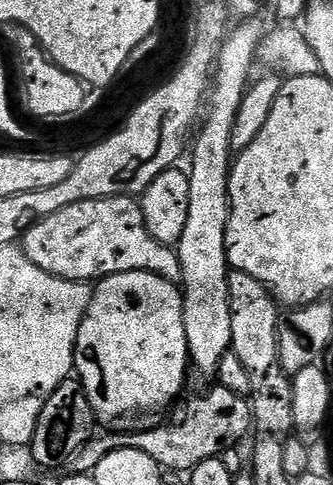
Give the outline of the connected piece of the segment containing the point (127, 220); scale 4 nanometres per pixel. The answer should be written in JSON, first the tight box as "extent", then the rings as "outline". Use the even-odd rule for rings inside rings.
{"extent":[22,195,182,284],"outline":[[[130,195],[102,197],[90,201],[78,201],[78,205],[66,205],[66,209],[38,221],[29,231],[25,231],[22,246],[26,257],[30,257],[30,261],[34,261],[38,269],[46,269],[46,273],[63,279],[73,279],[75,283],[99,281],[111,275],[131,271],[154,273],[174,284],[179,284],[182,280],[179,254],[169,244],[154,238],[150,229],[146,229],[146,221],[139,202]]]}

